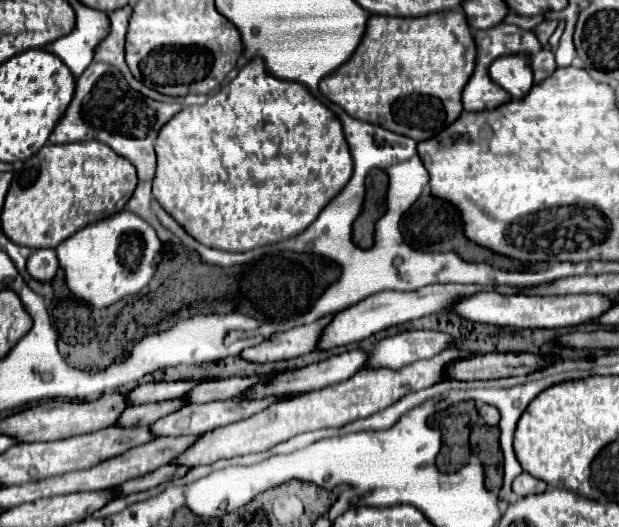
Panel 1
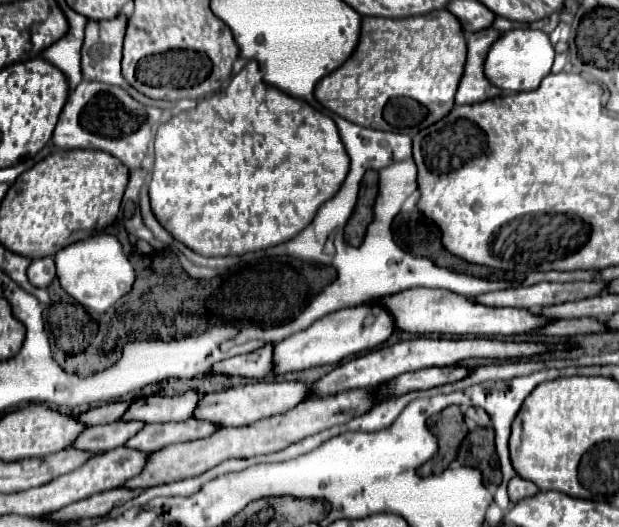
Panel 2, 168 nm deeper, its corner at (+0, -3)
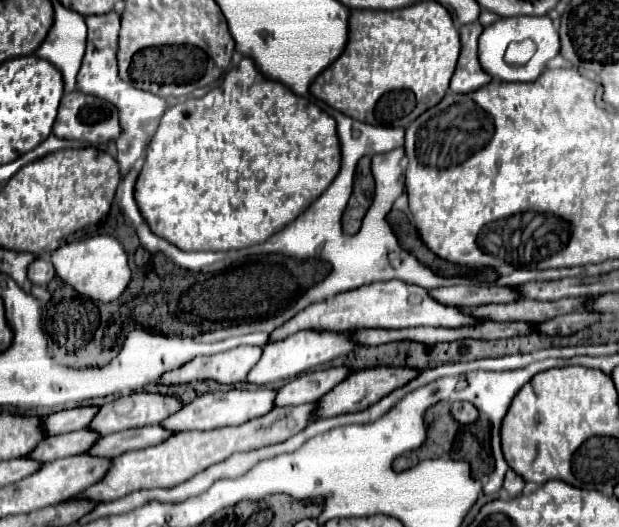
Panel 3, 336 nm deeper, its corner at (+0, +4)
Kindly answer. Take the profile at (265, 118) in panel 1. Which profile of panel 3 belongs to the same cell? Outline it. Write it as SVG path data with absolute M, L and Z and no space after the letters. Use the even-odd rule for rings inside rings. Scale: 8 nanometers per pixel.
M243 58L237 64L237 68L231 68L225 74L223 82L217 88L209 90L205 96L187 98L187 100L181 100L175 106L167 108L167 112L161 116L157 132L151 136L151 140L147 144L145 164L139 172L137 184L135 184L135 202L141 210L141 216L149 224L149 230L153 234L157 234L159 238L165 238L167 242L175 244L179 250L185 250L185 252L237 250L237 248L247 248L247 246L261 244L271 234L279 232L283 226L293 222L303 212L303 208L309 206L333 182L333 178L339 172L339 166L341 166L341 150L339 150L339 138L337 138L337 132L335 132L335 120L329 114L325 114L319 106L315 106L309 100L305 100L303 96L297 96L295 92L291 92L281 82L265 78L257 70L257 66L253 64L251 58Z

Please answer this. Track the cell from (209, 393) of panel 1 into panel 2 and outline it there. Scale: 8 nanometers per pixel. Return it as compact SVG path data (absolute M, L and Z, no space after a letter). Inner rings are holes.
M193 389L175 397L141 397L125 413L125 421L145 421L145 423L167 423L167 421L185 421L193 415L201 395Z

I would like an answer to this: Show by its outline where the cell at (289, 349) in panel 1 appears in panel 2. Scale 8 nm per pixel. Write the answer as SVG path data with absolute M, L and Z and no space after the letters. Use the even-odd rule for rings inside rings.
M267 343L257 351L235 355L225 361L219 361L213 371L225 375L241 375L241 377L269 377L275 369L273 363L273 345Z

